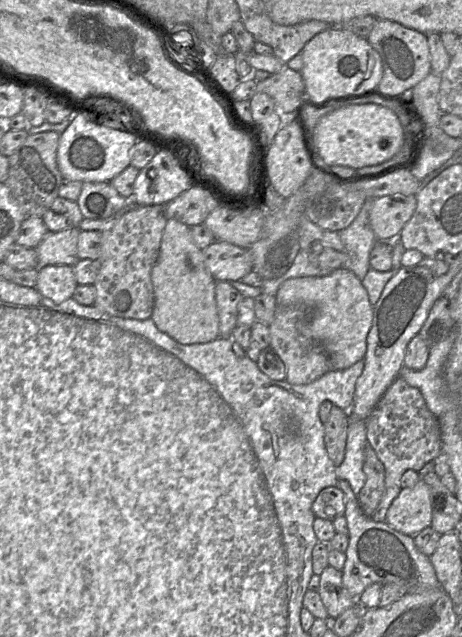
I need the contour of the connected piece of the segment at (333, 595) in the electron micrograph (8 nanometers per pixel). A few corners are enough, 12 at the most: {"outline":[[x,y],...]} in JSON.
{"outline":[[327,566],[319,595],[329,621],[355,606],[342,571]]}

